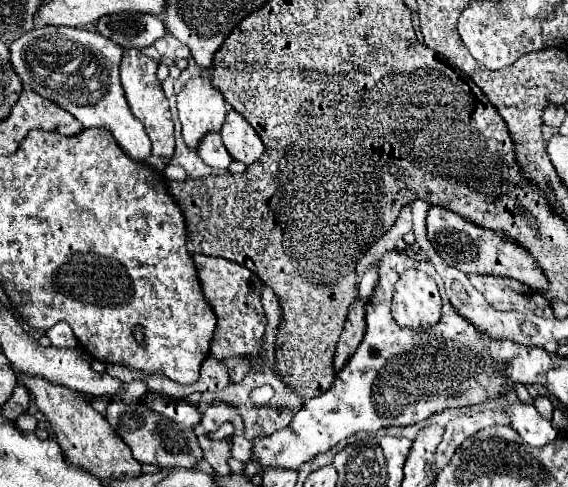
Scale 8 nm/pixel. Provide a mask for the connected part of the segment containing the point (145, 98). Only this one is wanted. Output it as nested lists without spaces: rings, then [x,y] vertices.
[[[127,50],[123,56],[123,62],[121,62],[121,84],[125,88],[125,96],[127,96],[131,112],[143,122],[145,132],[149,134],[149,138],[153,142],[153,154],[147,160],[147,164],[153,166],[155,170],[163,172],[167,166],[165,158],[173,156],[175,138],[173,138],[173,120],[171,120],[171,112],[169,112],[169,102],[165,98],[161,82],[157,80],[157,66],[159,66],[157,60],[141,54],[139,50]]]

